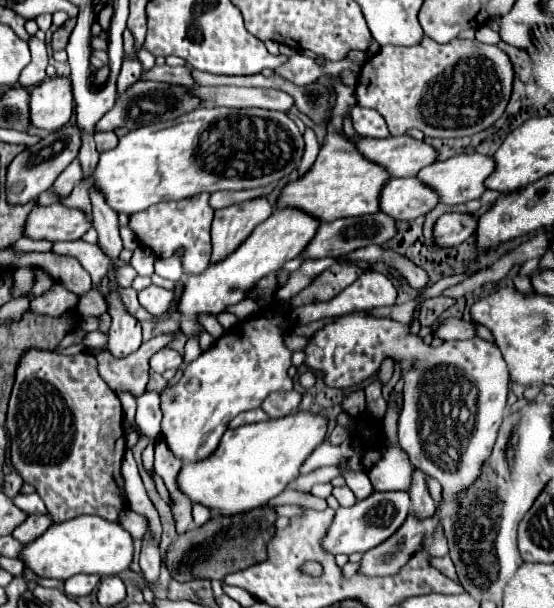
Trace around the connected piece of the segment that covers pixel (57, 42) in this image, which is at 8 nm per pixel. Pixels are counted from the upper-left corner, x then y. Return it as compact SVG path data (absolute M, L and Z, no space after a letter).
M68 18L52 36L52 50L64 50L66 44L68 44L68 38L74 30L74 24L76 24L76 18Z

